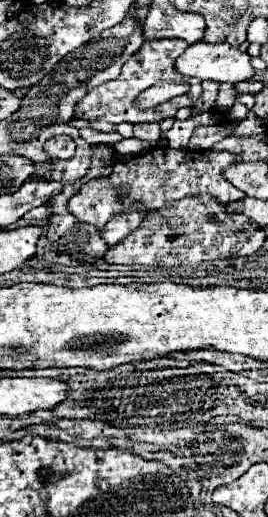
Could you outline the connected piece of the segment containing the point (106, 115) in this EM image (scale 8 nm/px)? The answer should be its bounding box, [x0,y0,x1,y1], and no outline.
[74,40,202,125]

